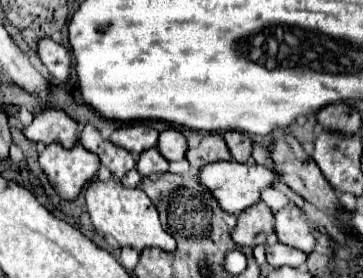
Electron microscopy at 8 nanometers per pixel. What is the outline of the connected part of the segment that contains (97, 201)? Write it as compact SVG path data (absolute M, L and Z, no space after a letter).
M108 180L108 182L92 182L86 190L86 210L92 218L92 224L96 230L108 238L112 238L120 248L130 246L142 252L144 248L162 248L166 252L176 250L176 240L162 228L158 220L156 206L152 200L138 188L130 190L122 186L118 180Z

